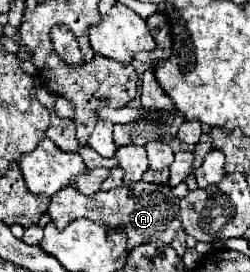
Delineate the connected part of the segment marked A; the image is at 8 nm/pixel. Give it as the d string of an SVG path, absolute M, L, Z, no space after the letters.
M136 181L134 185L122 185L106 193L98 191L94 197L84 195L74 187L62 187L58 193L54 193L48 205L48 215L52 217L58 229L64 229L70 221L78 217L86 217L90 221L104 221L104 225L110 225L110 229L126 233L128 249L132 249L142 243L168 245L174 239L174 235L182 231L178 203L180 199L172 193L170 185L158 185L158 183L146 183L146 181Z

